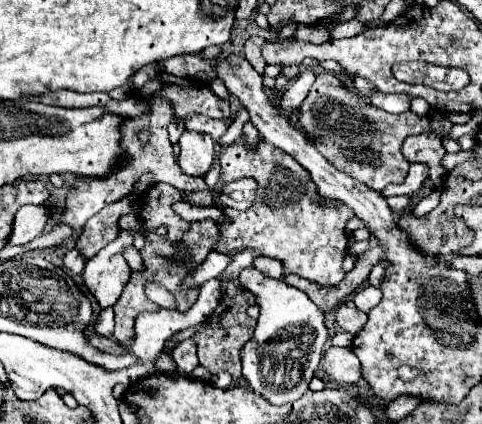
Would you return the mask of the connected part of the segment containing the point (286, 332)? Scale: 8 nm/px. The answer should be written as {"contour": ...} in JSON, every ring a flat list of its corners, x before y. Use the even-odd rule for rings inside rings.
{"contour":[[254,266,244,268,238,280,246,290,254,292,256,304,260,306,254,338,242,350,242,374,252,390,268,398,272,404,298,400,308,390,308,382,312,380,326,348,328,330,324,326,324,314,302,290,284,280,266,278]]}

